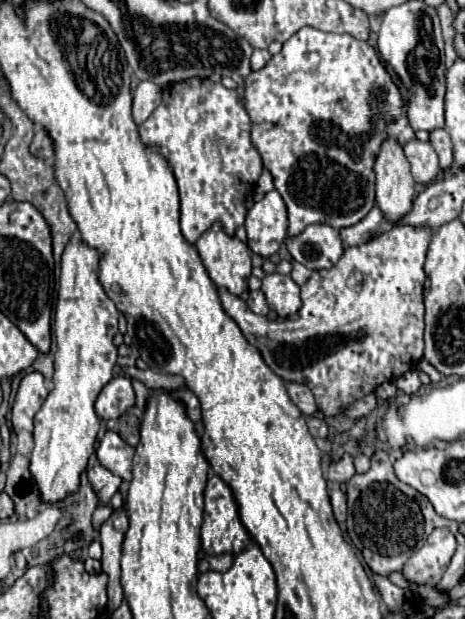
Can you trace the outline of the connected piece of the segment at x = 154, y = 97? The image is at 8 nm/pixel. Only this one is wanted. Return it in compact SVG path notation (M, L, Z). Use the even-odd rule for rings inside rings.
M142 81L136 87L132 99L132 117L136 125L144 123L150 117L150 113L160 105L160 97L162 97L162 89L150 81Z

